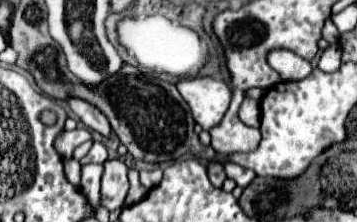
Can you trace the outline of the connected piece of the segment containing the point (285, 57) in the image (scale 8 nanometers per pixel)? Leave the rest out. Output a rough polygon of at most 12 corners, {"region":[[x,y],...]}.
{"region":[[275,48],[267,64],[283,80],[299,80],[311,64],[291,50]]}

